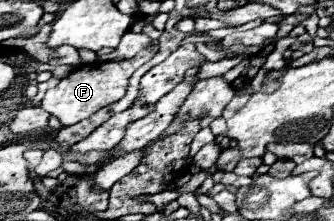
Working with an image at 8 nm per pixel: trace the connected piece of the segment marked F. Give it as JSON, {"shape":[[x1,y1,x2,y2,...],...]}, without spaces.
{"shape":[[148,49,148,51,140,51,138,55,134,55,132,59,124,59,124,61,106,61,106,63,90,63,90,65,82,65,78,69,74,69,68,77,64,77,56,87,48,89,40,107,52,115,58,117,58,121,68,127,74,125,82,119,88,119,90,115,94,115,98,109,120,101,126,95,128,89,128,79,130,75,142,67,146,61,150,61,154,57,156,49]]}

